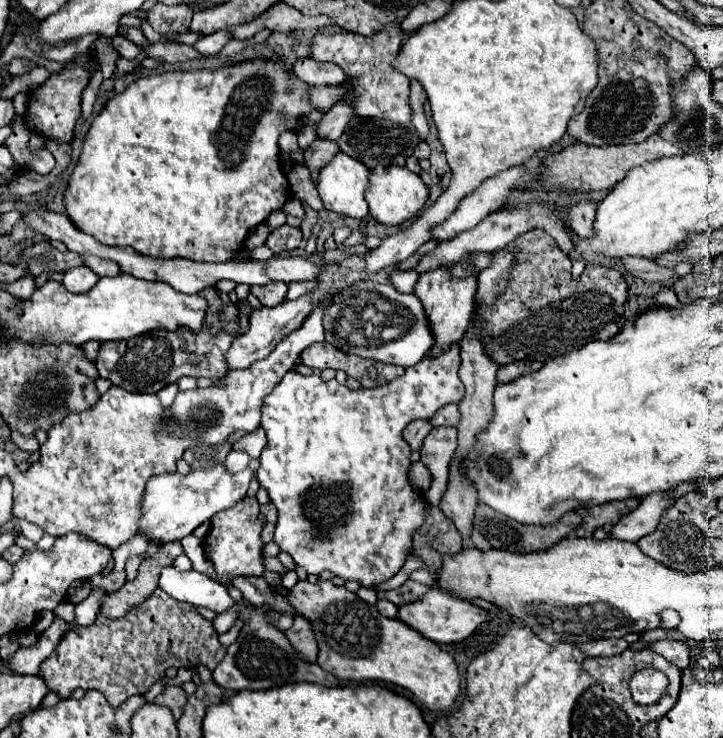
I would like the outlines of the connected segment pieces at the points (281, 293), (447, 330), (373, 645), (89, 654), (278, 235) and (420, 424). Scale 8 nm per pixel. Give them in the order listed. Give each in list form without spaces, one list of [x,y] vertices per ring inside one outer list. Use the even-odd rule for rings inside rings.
[[[269,283],[265,287],[251,287],[251,293],[261,301],[261,305],[265,307],[275,307],[279,303],[283,303],[285,295],[287,295],[287,285],[285,283]]]
[[[443,265],[439,269],[421,273],[413,293],[421,299],[425,313],[429,315],[429,321],[431,321],[431,331],[435,337],[435,347],[431,349],[433,355],[439,349],[447,349],[451,343],[461,341],[461,337],[469,325],[471,313],[475,309],[475,291],[477,291],[477,275],[475,273],[477,271],[471,271],[467,277],[455,279],[455,277],[451,277],[451,265]]]
[[[299,581],[287,597],[297,615],[313,623],[319,641],[317,663],[343,681],[383,681],[411,691],[427,709],[449,711],[461,695],[455,659],[437,643],[421,637],[399,619],[383,617],[375,605],[365,603],[345,587],[331,581]]]
[[[157,589],[147,601],[133,607],[121,619],[111,621],[99,613],[97,621],[93,625],[67,631],[63,635],[63,639],[59,641],[57,649],[41,663],[41,673],[43,673],[43,681],[49,685],[49,689],[59,693],[61,699],[67,699],[73,689],[81,687],[85,691],[89,691],[89,689],[101,691],[111,707],[119,707],[131,695],[145,695],[147,689],[155,681],[165,677],[167,667],[195,669],[199,665],[207,665],[213,671],[215,665],[225,657],[225,647],[217,641],[217,637],[219,635],[213,629],[213,623],[209,619],[201,617],[193,605],[181,603],[181,601],[169,597],[163,589]]]
[[[281,225],[267,237],[267,245],[271,247],[271,251],[275,251],[275,255],[293,251],[299,243],[301,243],[301,229],[291,225]]]
[[[417,419],[417,421],[411,421],[405,431],[403,431],[403,439],[409,443],[409,447],[413,451],[419,451],[421,445],[423,445],[423,439],[427,437],[427,433],[433,429],[431,421],[429,419]]]

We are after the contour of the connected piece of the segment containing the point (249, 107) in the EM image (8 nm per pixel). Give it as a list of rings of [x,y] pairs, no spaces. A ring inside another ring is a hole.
[[[251,59],[241,63],[223,65],[217,69],[197,69],[197,71],[169,71],[161,75],[151,75],[137,79],[131,83],[123,93],[113,97],[105,109],[93,119],[91,129],[87,131],[83,153],[79,157],[79,163],[69,179],[69,189],[65,191],[65,209],[69,219],[85,233],[93,235],[103,245],[123,247],[129,245],[141,255],[149,255],[155,259],[173,259],[173,257],[185,257],[191,261],[211,261],[211,263],[223,263],[233,259],[233,255],[243,247],[249,231],[263,223],[273,211],[281,209],[287,199],[291,197],[289,181],[281,167],[281,149],[277,139],[283,131],[287,131],[283,117],[305,117],[317,107],[311,103],[311,85],[305,85],[303,81],[297,81],[293,77],[293,71],[287,69],[283,59]]]

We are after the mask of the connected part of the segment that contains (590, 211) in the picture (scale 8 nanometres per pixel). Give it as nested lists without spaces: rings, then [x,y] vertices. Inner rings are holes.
[[[579,201],[567,209],[569,225],[579,237],[589,237],[593,233],[593,221],[595,221],[595,209],[597,201]]]

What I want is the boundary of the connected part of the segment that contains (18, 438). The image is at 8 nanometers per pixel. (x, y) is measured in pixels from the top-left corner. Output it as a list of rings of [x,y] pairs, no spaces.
[[[17,431],[11,433],[11,438],[13,442],[22,450],[31,454],[40,449],[40,444],[34,437],[25,437]]]

